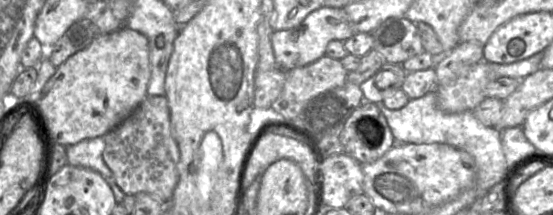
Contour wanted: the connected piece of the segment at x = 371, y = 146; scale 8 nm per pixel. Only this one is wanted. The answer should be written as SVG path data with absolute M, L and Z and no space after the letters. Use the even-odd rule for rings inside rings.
M364 101L347 119L339 133L344 152L361 165L373 163L396 143L387 120L378 104ZM375 121L382 127L383 142L376 147L376 138L366 138L367 126Z

